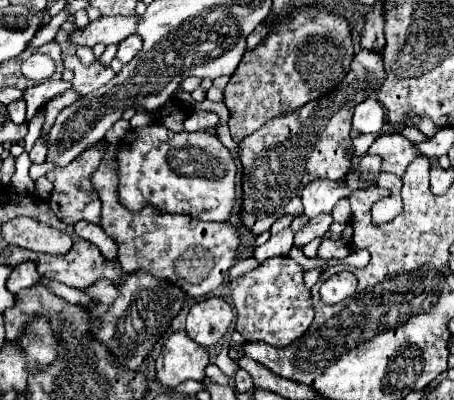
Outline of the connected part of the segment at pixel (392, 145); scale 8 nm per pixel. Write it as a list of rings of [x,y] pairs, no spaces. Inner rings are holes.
[[[390,134],[390,136],[380,136],[374,140],[374,144],[368,148],[370,154],[382,156],[382,172],[402,176],[406,166],[420,154],[408,138],[400,134]]]

